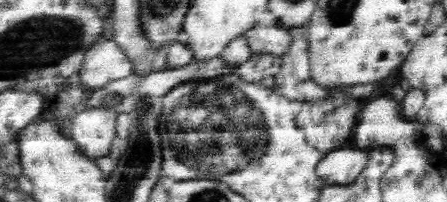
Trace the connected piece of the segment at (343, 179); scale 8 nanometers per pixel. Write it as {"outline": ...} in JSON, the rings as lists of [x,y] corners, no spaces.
{"outline":[[[344,147],[328,153],[318,161],[314,175],[326,186],[352,183],[366,164],[368,153]]]}

